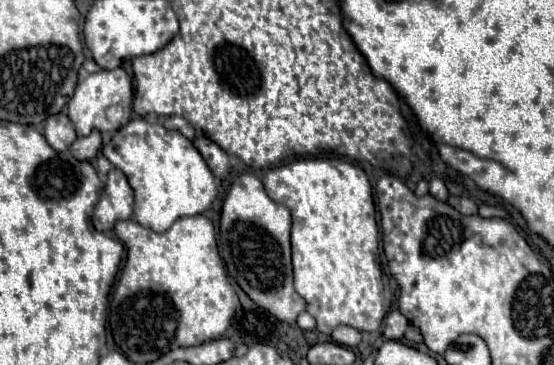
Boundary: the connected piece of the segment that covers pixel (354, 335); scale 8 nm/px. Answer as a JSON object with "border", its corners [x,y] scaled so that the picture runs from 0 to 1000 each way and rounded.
{"border":[[[610,893],[610,899],[599,904],[596,921],[599,921],[599,932],[603,932],[606,942],[625,948],[625,953],[639,953],[639,948],[646,948],[650,932],[653,932],[653,915],[650,915],[646,904],[632,899],[632,893]]]}

